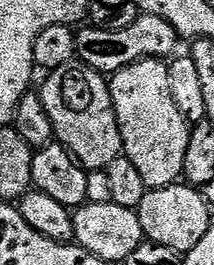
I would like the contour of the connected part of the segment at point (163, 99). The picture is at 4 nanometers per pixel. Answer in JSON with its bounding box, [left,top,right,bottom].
[109,59,191,189]

